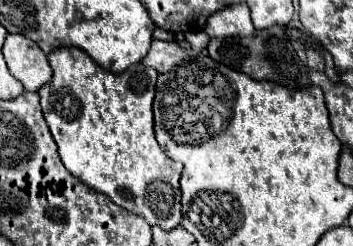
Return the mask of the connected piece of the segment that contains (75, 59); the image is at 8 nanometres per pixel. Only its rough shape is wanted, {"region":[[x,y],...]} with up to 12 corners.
{"region":[[49,54],[41,110],[65,168],[151,226],[181,224],[153,134],[157,70]]}

